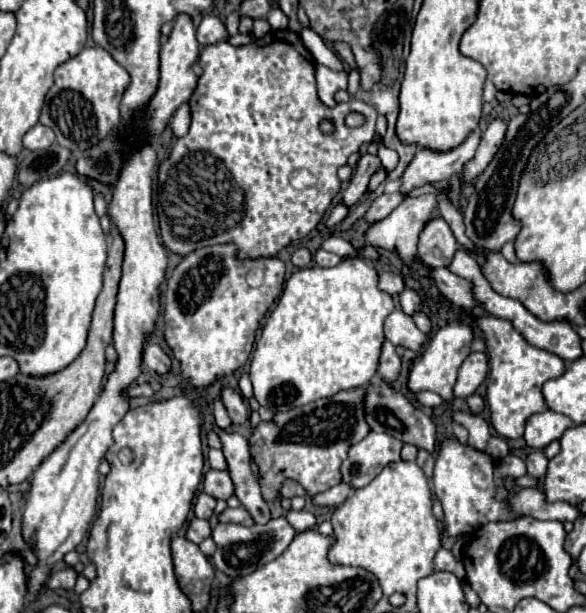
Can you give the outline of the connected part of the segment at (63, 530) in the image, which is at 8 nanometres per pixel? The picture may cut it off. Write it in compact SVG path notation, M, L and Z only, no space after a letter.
M143 143L141 149L129 153L125 161L125 169L113 189L113 201L109 205L111 217L125 237L125 261L123 261L123 277L117 293L115 307L115 329L113 329L113 345L119 353L119 361L115 369L109 373L107 383L85 421L73 429L67 439L35 469L31 489L25 497L23 507L23 539L33 547L37 555L37 565L29 573L27 593L37 597L49 575L53 565L63 561L63 557L73 551L89 531L89 525L97 511L97 495L99 495L99 463L105 459L107 449L113 445L111 431L129 411L131 403L127 399L127 389L141 375L143 365L143 349L147 339L155 331L155 323L159 317L159 289L167 271L167 251L157 239L153 225L153 205L151 205L151 183L155 175L155 149L149 143Z

